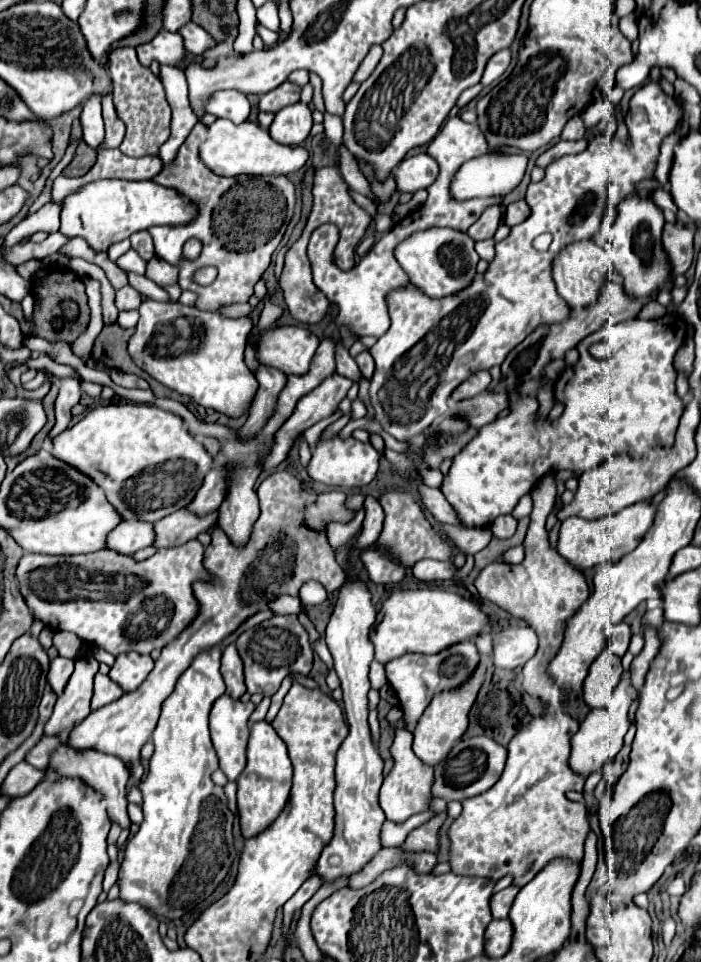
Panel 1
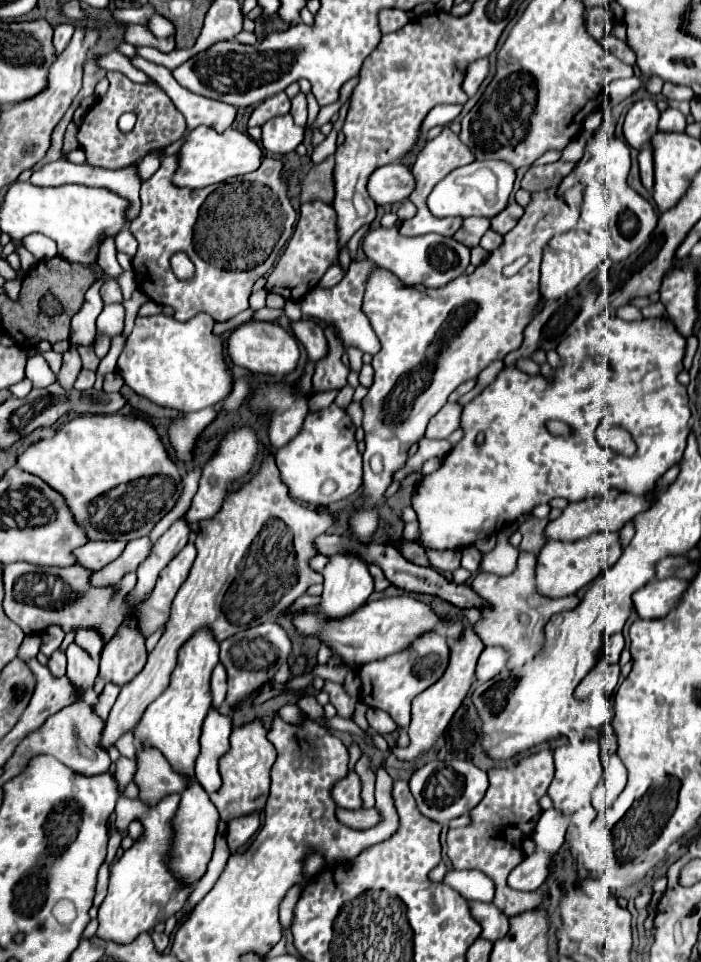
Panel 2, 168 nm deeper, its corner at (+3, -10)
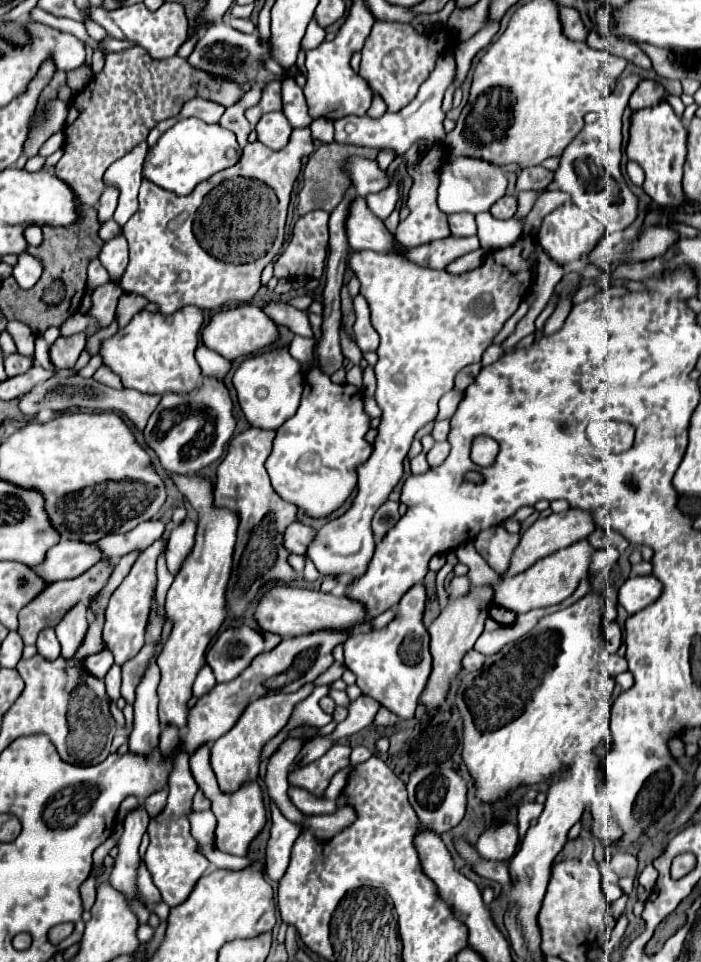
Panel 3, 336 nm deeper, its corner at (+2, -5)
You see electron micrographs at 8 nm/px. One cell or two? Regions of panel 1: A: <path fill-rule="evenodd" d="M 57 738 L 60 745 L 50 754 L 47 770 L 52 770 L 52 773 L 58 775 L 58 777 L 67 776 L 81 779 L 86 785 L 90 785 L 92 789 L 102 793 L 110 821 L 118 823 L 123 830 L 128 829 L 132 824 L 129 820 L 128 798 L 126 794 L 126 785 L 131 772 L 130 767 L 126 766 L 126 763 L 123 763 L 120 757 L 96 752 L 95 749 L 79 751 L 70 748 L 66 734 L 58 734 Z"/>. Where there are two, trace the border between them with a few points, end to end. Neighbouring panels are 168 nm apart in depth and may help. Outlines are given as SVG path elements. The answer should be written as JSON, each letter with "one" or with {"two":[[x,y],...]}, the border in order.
{"A":"one"}

